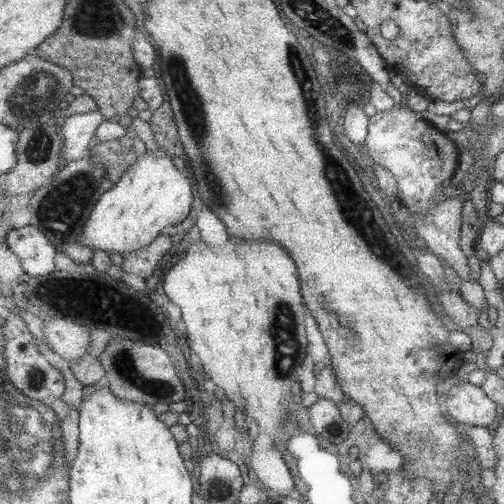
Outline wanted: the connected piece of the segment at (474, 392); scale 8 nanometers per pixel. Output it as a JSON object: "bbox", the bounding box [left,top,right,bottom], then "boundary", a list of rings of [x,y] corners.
{"bbox":[443,381,499,427],"boundary":[[[468,381],[451,387],[447,393],[443,397],[445,411],[465,427],[489,427],[499,416],[497,402],[481,386]]]}

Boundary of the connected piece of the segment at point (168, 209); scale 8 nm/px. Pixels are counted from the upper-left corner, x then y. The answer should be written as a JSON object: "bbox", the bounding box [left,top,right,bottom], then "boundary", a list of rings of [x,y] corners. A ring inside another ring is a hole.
{"bbox":[80,150,195,251],"boundary":[[[158,150],[154,154],[141,157],[127,174],[114,187],[106,192],[92,210],[91,218],[83,228],[80,243],[94,250],[133,251],[139,247],[149,246],[169,226],[183,224],[192,214],[191,205],[195,200],[192,182],[171,162],[171,157],[164,151]]]}

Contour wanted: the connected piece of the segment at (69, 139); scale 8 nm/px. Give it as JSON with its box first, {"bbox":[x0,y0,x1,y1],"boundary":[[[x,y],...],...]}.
{"bbox":[61,110,105,164],"boundary":[[[99,110],[87,114],[75,114],[66,118],[61,126],[65,145],[61,156],[64,164],[72,159],[83,158],[89,152],[89,142],[95,138],[95,132],[103,124],[105,117]]]}

